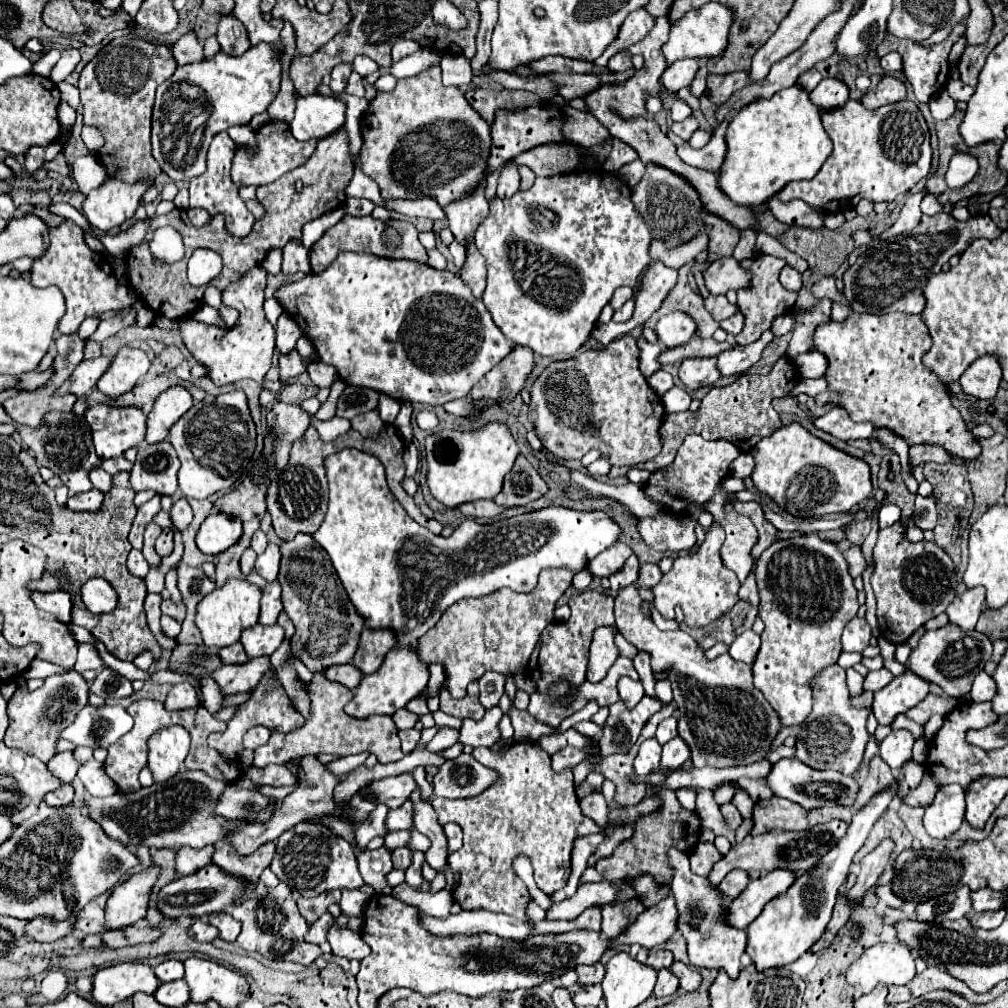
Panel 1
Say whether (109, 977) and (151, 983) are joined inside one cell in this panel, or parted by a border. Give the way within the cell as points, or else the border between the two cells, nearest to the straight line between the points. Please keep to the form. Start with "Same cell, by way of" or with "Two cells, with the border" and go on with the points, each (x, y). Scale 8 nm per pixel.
Same cell, by way of (130, 985)

